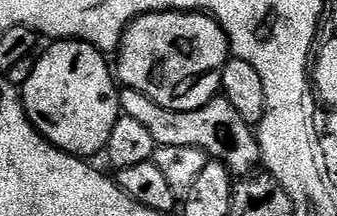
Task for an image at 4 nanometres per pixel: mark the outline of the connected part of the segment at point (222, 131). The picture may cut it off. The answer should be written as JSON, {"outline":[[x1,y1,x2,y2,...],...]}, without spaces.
{"outline":[[120,89,120,111,123,116,134,119,146,126,146,131,154,135,157,145,174,147,198,147,208,153,213,161,221,161,233,175,248,175,261,164,260,138,257,130,230,107,223,95,213,97,210,103,194,111,174,111,164,109,154,99,142,95,142,91]]}

